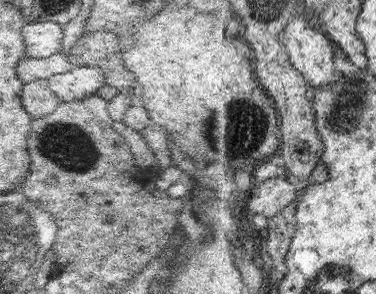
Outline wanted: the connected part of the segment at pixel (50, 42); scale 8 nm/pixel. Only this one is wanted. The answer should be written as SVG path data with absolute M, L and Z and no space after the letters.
M29 21L21 31L25 40L26 55L41 58L61 52L64 28L55 22Z

